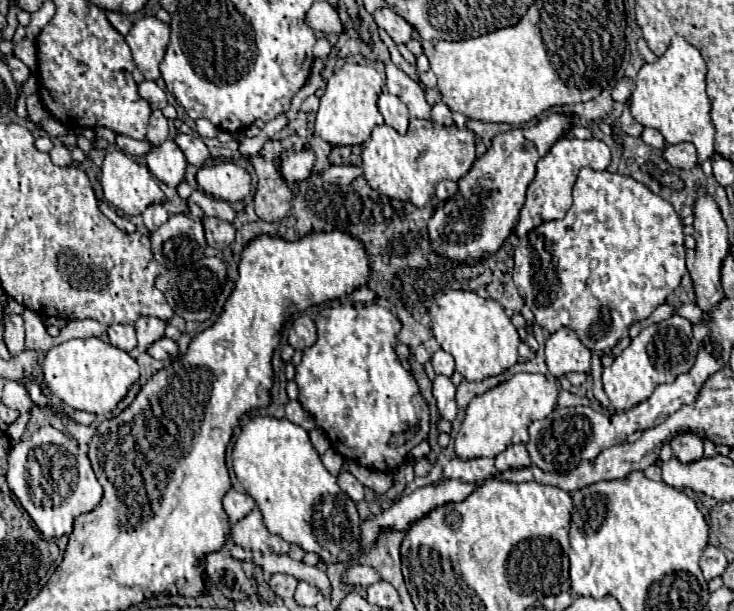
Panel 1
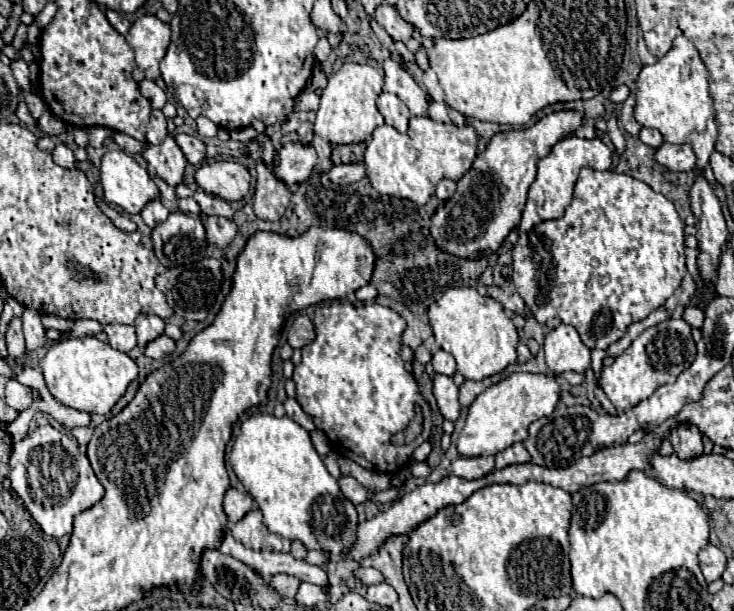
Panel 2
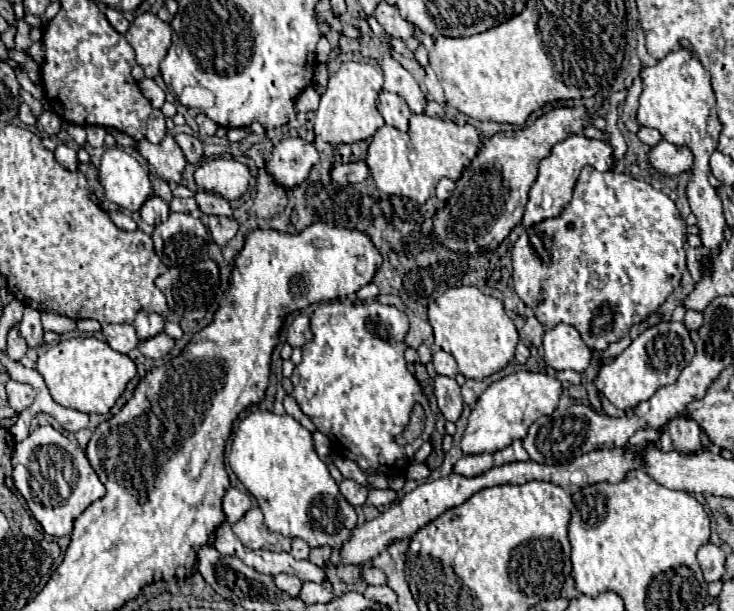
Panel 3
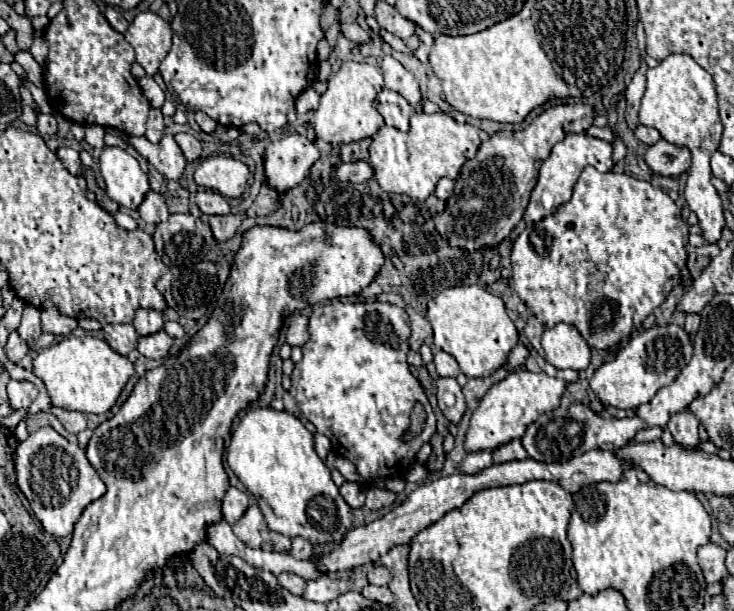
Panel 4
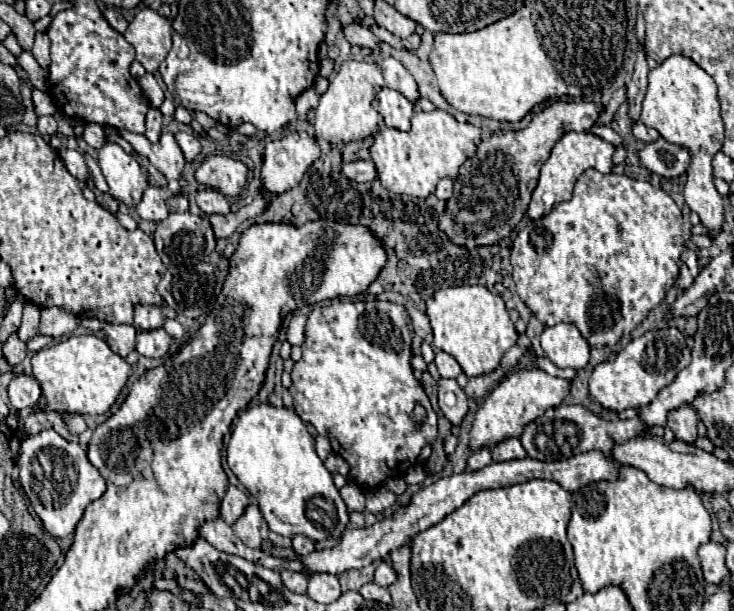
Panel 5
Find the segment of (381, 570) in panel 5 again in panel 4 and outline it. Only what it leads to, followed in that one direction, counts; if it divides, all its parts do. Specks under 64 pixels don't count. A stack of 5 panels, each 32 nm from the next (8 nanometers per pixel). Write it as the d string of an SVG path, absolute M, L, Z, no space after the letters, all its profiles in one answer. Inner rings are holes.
M376 566L370 574L368 574L368 580L376 586L388 586L390 580L392 580L392 574L388 572L386 566Z

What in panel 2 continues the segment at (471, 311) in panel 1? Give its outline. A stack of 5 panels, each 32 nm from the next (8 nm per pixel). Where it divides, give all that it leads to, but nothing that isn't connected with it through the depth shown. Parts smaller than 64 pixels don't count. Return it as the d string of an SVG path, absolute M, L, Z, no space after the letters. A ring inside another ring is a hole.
M450 288L442 294L442 298L430 304L428 316L436 344L456 358L458 372L466 380L482 380L502 372L508 364L516 362L516 326L504 314L498 300L482 296L476 288Z

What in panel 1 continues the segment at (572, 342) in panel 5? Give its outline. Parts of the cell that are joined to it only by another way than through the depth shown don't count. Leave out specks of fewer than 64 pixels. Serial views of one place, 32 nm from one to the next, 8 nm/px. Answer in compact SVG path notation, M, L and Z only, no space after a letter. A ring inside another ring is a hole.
M560 328L546 340L546 364L556 378L568 372L590 372L590 350L580 344L572 328Z

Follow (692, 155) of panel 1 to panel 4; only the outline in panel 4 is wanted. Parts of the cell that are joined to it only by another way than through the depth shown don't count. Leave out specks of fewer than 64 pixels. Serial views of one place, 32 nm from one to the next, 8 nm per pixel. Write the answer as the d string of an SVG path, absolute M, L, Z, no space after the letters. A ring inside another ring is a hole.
M658 140L642 154L648 168L660 176L680 176L690 168L690 150Z

